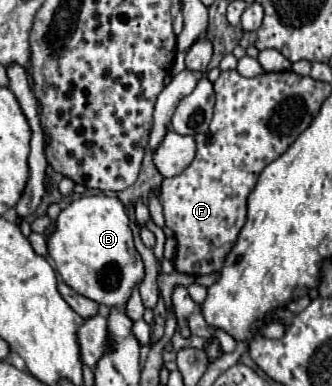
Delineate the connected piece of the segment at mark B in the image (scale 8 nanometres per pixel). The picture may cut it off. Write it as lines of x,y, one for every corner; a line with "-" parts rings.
92,194
66,206
56,220
56,232
48,238
48,250
60,278
74,292
98,304
124,304
144,278
144,264
134,248
130,218
116,196

